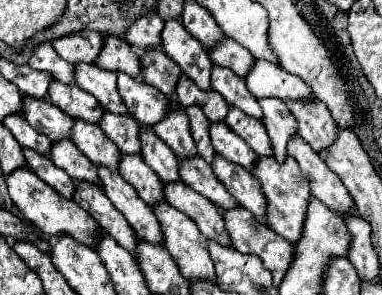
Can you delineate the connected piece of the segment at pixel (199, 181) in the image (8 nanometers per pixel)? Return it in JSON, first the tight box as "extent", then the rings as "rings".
{"extent":[180,156,240,210],"rings":[[[200,156],[180,160],[180,176],[182,176],[184,184],[188,184],[198,194],[206,196],[218,208],[232,210],[232,208],[240,206],[234,200],[234,196],[218,182],[218,178],[212,172],[212,166],[206,160],[202,160]]]}

